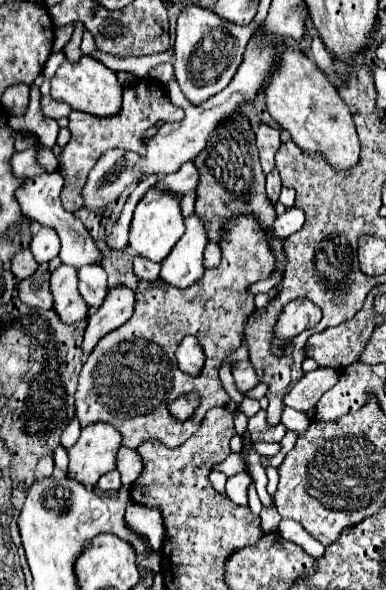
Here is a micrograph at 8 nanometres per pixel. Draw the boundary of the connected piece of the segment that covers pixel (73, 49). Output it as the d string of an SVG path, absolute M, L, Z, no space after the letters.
M76 22L72 37L68 41L68 45L64 47L64 53L70 57L70 61L78 61L82 57L82 51L80 51L80 44L83 37L85 26L82 22Z

